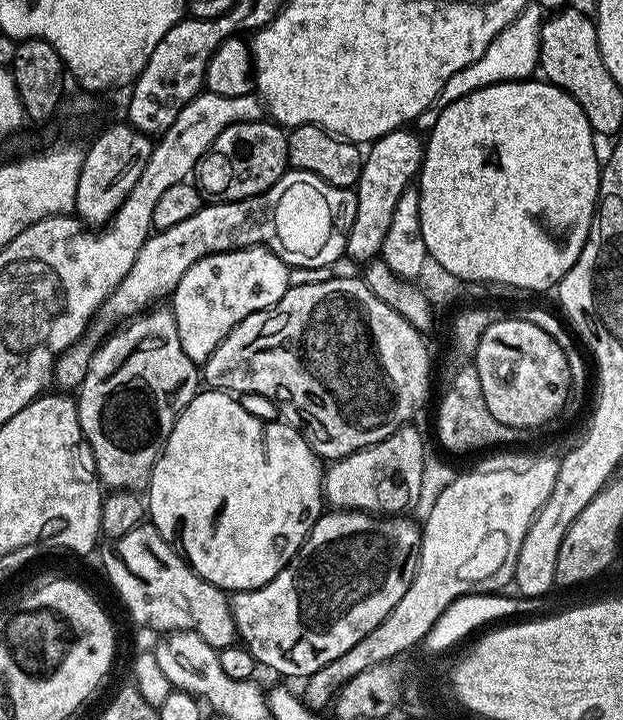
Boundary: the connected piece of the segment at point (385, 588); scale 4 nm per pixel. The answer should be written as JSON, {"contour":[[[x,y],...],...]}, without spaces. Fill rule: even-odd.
{"contour":[[[328,510],[319,516],[310,530],[310,534],[304,540],[304,544],[296,551],[296,557],[285,566],[279,574],[266,586],[246,590],[245,592],[233,592],[230,596],[232,605],[232,617],[236,623],[237,637],[242,641],[245,648],[250,650],[250,654],[255,658],[257,665],[269,668],[272,672],[277,672],[280,676],[301,676],[307,678],[314,675],[322,666],[334,662],[334,658],[342,658],[346,650],[358,646],[370,630],[378,627],[385,618],[398,606],[398,601],[406,590],[410,590],[410,582],[416,573],[416,567],[420,561],[420,533],[421,525],[412,520],[407,520],[407,515],[397,514],[394,516],[374,516],[370,512],[349,512],[347,510]]]}

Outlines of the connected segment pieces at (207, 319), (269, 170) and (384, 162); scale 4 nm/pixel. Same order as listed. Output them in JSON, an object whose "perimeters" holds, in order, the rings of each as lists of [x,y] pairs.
{"perimeters":[[[[263,246],[214,252],[194,262],[170,293],[170,307],[178,326],[178,342],[182,342],[186,358],[202,366],[242,318],[274,307],[290,287],[288,269],[282,258]]],[[[267,119],[231,124],[202,154],[196,164],[195,183],[205,197],[216,202],[245,200],[268,192],[289,171],[288,138],[285,129]]],[[[407,127],[372,141],[363,157],[360,177],[354,189],[356,213],[344,247],[347,259],[371,262],[380,256],[382,242],[386,242],[386,230],[390,230],[390,218],[394,218],[394,206],[398,206],[398,198],[402,198],[404,191],[419,177],[425,147],[425,141]]]]}

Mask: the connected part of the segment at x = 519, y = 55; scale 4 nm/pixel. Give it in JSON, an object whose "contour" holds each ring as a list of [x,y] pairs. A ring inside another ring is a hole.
{"contour":[[[528,3],[518,14],[518,18],[514,18],[514,22],[510,22],[510,26],[502,29],[494,38],[494,42],[490,42],[490,46],[486,46],[486,54],[482,54],[482,58],[478,58],[474,62],[470,62],[470,66],[458,70],[458,74],[454,74],[454,78],[450,78],[446,82],[446,86],[442,86],[436,103],[426,106],[426,110],[422,110],[422,114],[418,114],[418,118],[414,122],[415,131],[420,134],[431,132],[441,108],[450,106],[450,102],[458,102],[458,98],[462,98],[474,90],[482,90],[486,86],[494,86],[511,80],[529,79],[537,71],[540,63],[540,28],[544,25],[545,19],[545,9],[541,8],[539,3]]]}

